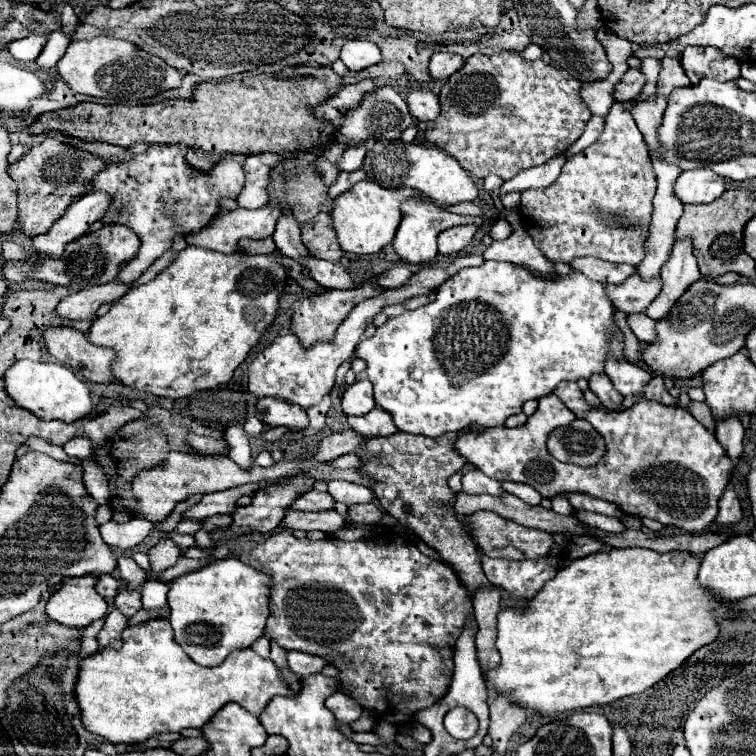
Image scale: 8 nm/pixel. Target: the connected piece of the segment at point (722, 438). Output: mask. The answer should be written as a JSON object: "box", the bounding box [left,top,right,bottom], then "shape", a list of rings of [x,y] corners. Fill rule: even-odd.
{"box":[717,414,743,464],"shape":[[[735,414],[717,422],[717,440],[723,444],[727,456],[731,456],[733,462],[737,464],[739,456],[743,452],[743,446],[741,446],[743,424],[741,424],[741,420]]]}

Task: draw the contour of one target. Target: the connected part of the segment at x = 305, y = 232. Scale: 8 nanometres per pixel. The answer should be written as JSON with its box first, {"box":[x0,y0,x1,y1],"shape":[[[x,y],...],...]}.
{"box":[301,212,345,262],"shape":[[[319,212],[311,222],[305,222],[301,226],[301,240],[309,250],[309,254],[315,258],[339,262],[345,254],[337,244],[337,236],[335,230],[331,228],[327,212]]]}

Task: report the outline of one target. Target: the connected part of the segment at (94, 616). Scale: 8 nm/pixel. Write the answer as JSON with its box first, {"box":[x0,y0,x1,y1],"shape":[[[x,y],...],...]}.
{"box":[47,574,107,628],"shape":[[[97,574],[67,580],[47,602],[47,614],[71,628],[85,628],[107,614],[107,602],[97,594]]]}

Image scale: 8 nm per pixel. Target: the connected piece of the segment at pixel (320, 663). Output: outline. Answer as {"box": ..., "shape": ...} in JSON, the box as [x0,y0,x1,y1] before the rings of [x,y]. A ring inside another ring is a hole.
{"box":[287,650,327,678],"shape":[[[295,650],[287,652],[287,660],[289,660],[289,668],[299,678],[317,674],[323,666],[327,666],[325,658],[319,658],[319,656],[313,656],[313,654],[305,654],[305,652],[295,652]]]}

